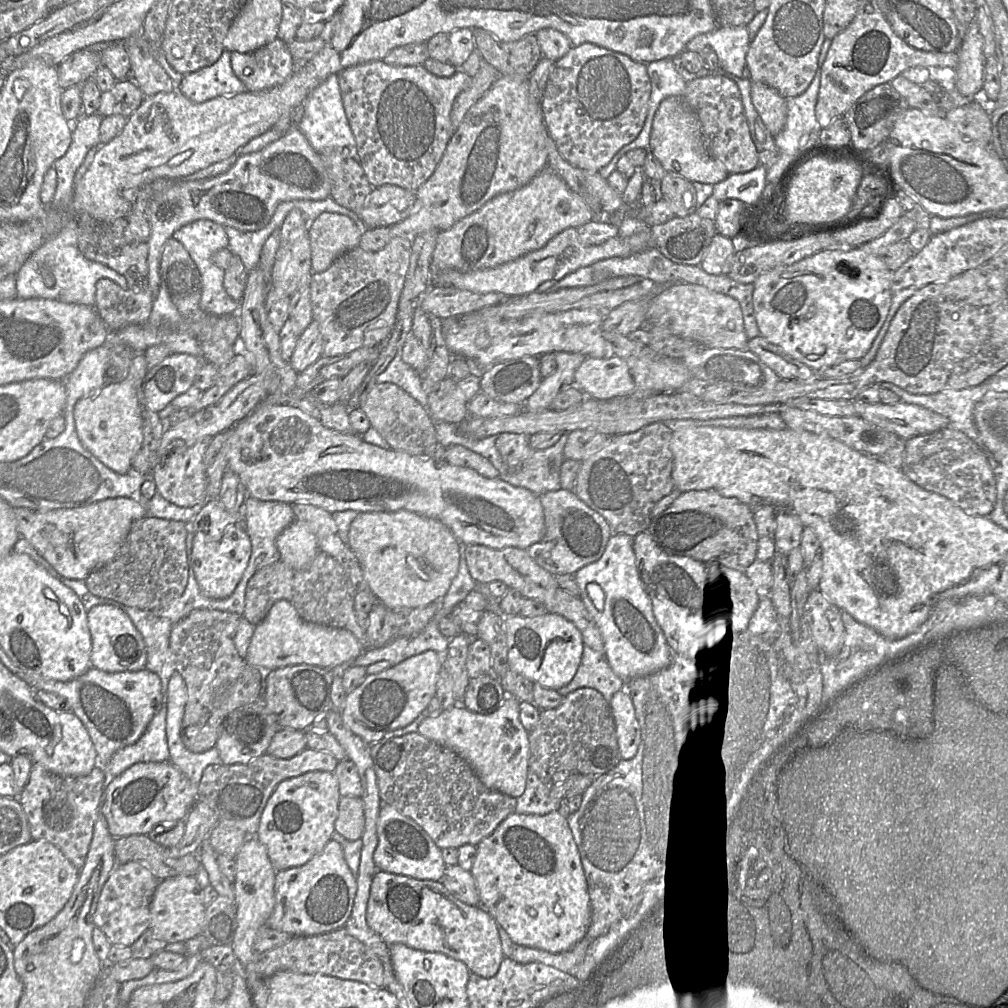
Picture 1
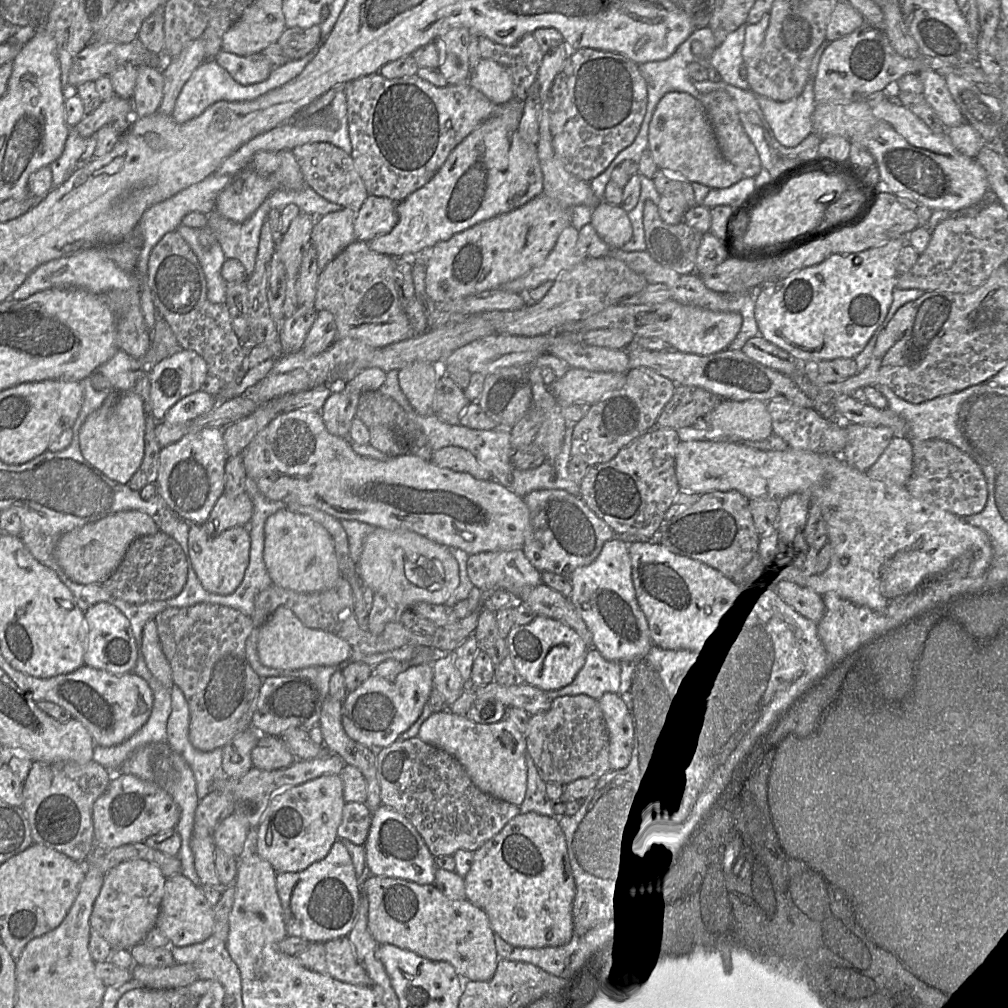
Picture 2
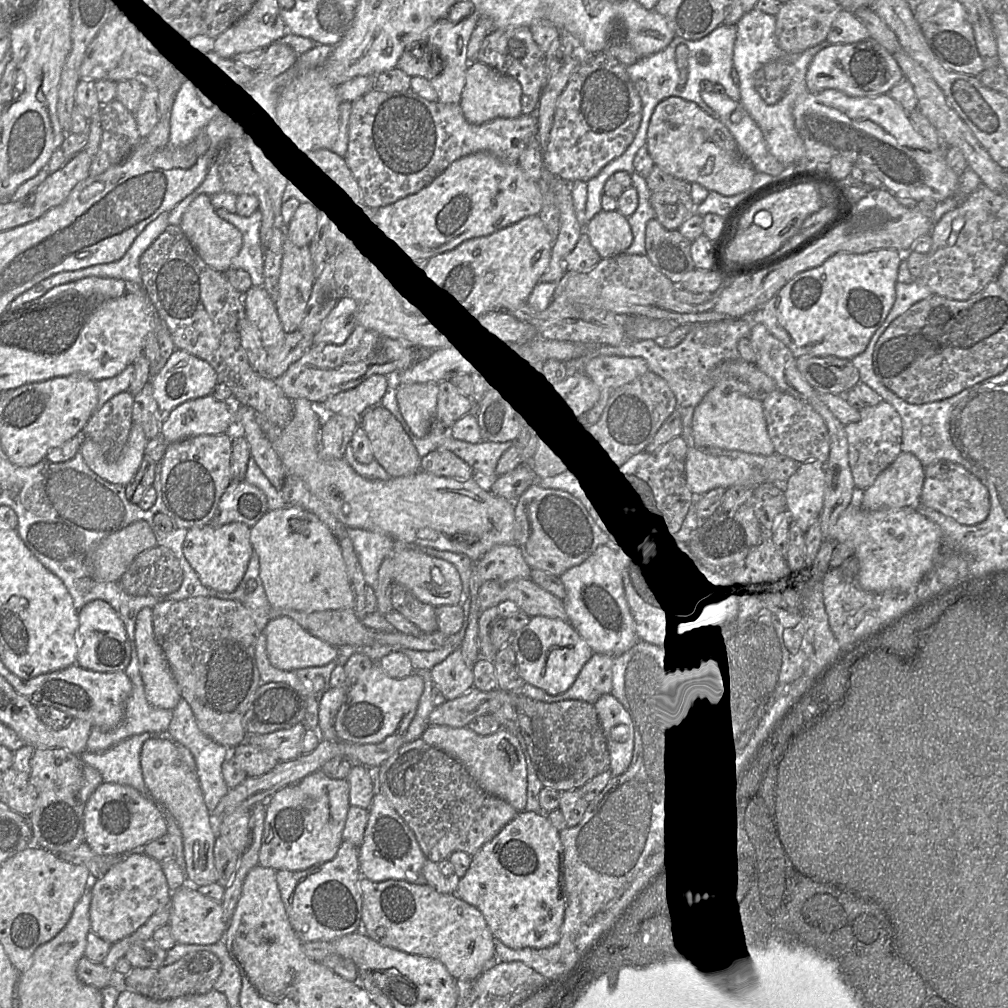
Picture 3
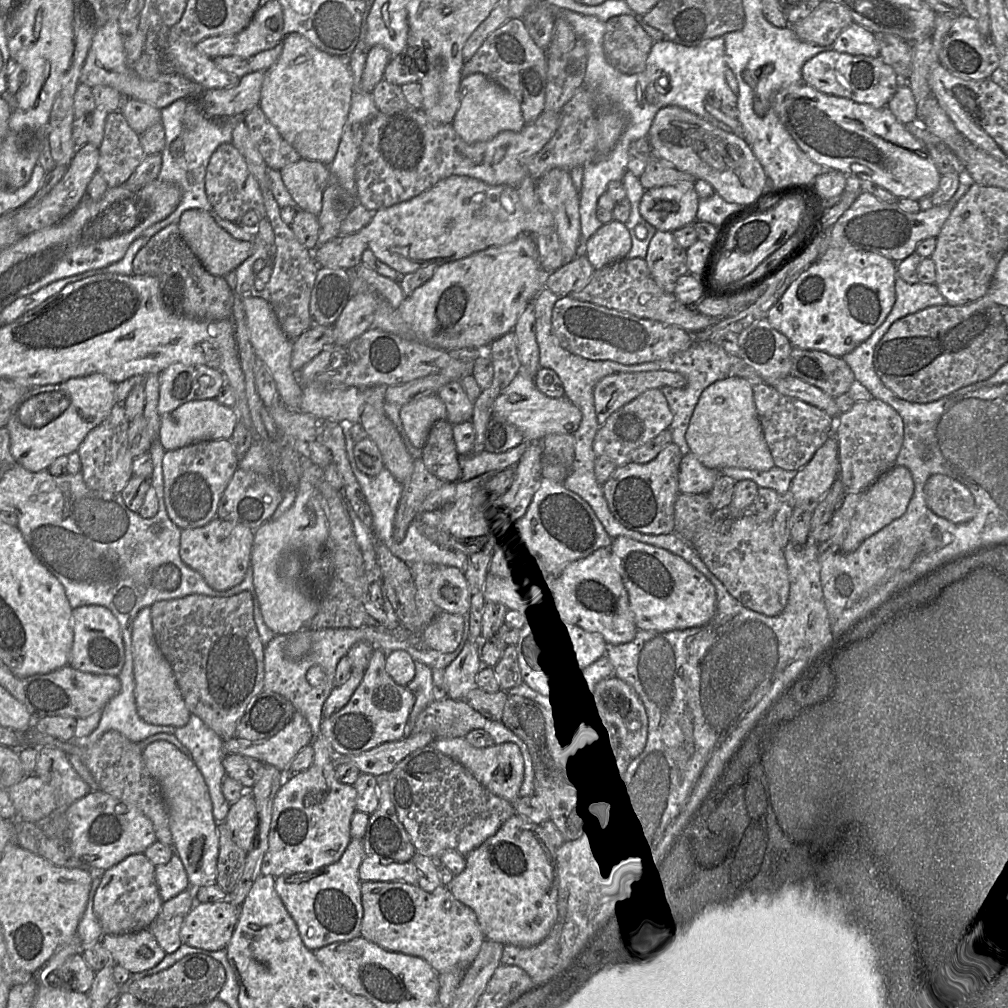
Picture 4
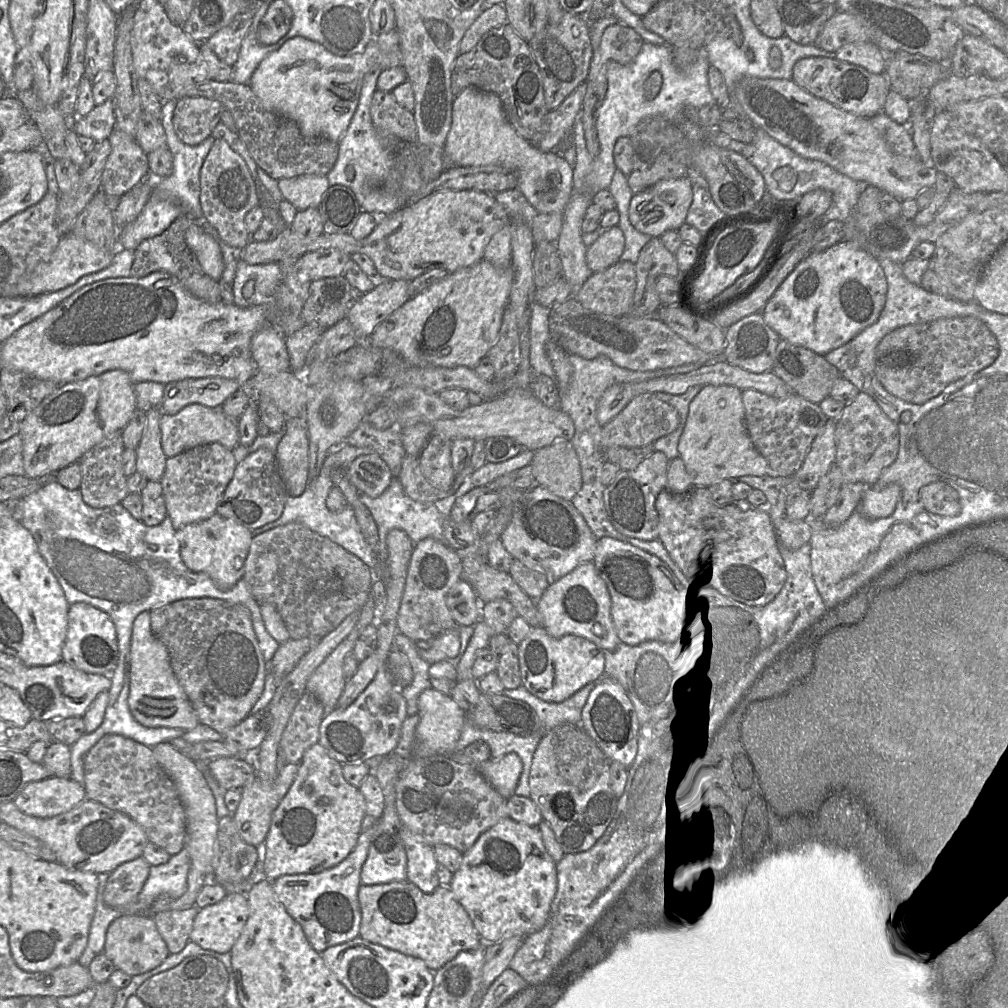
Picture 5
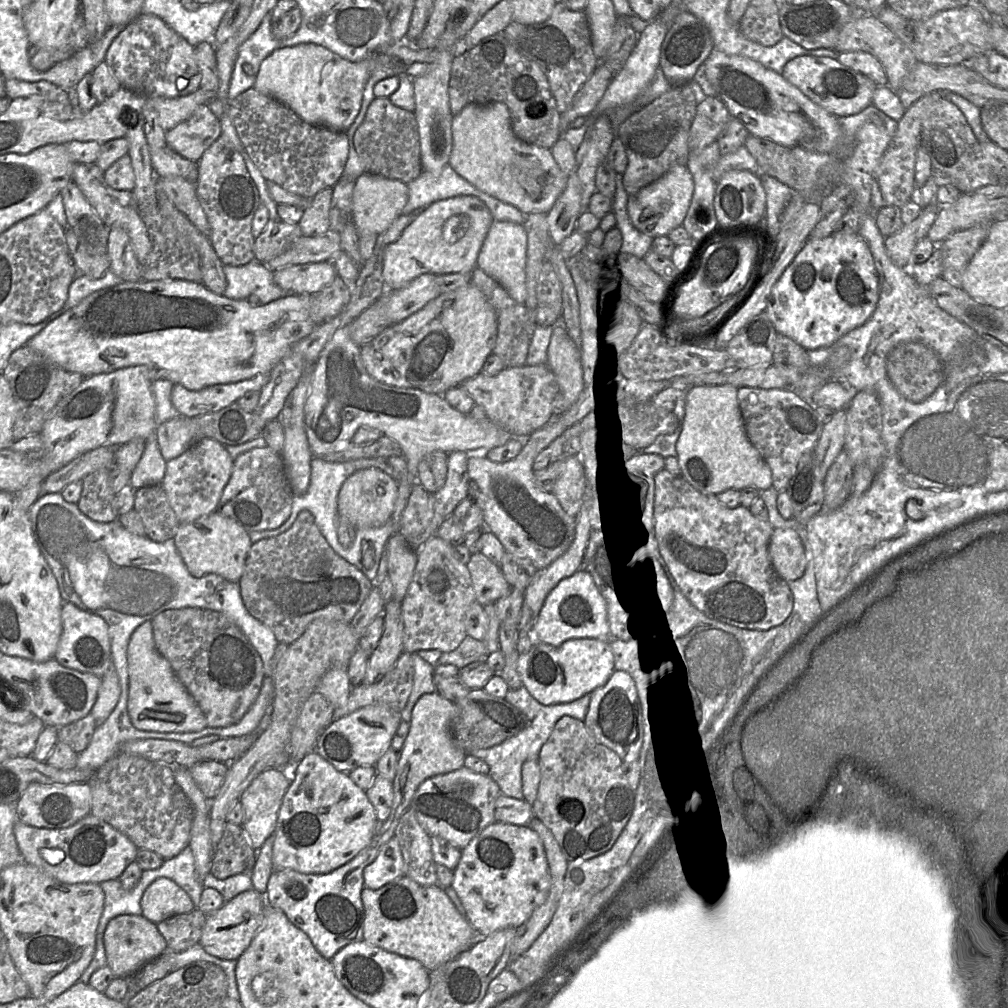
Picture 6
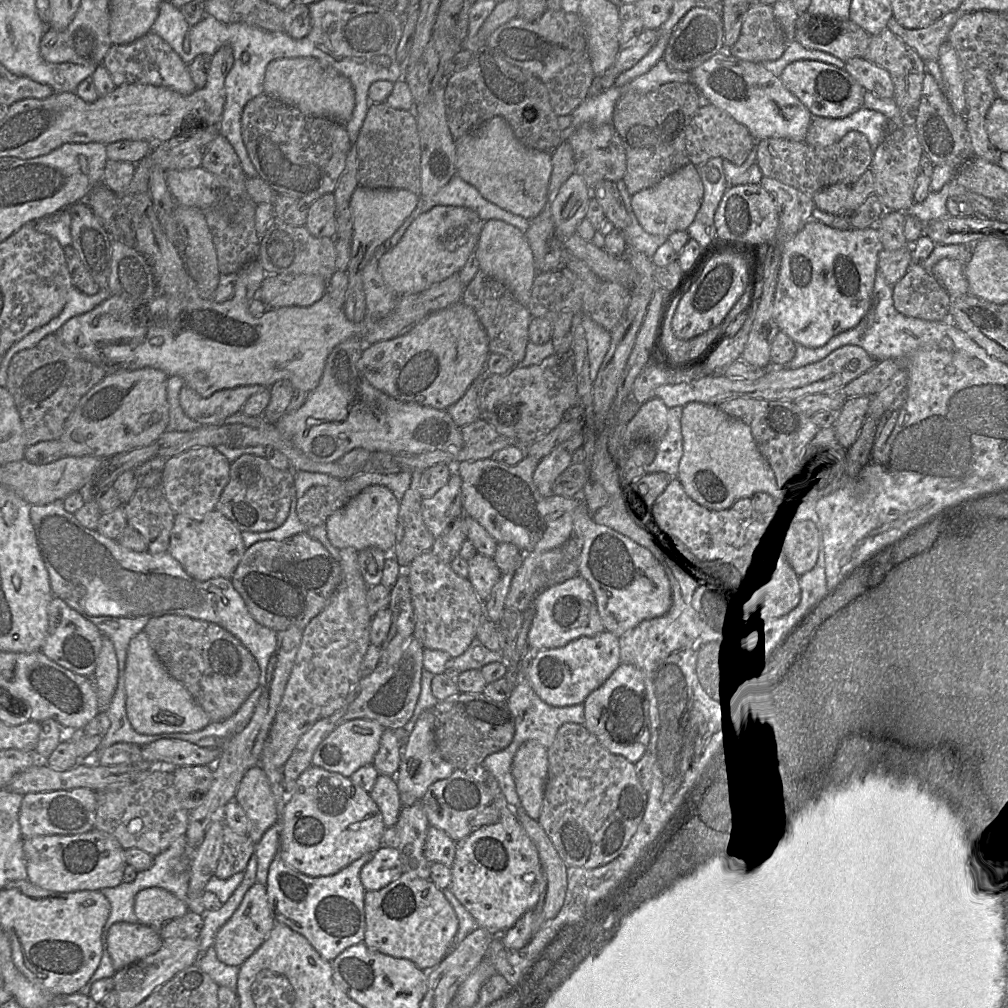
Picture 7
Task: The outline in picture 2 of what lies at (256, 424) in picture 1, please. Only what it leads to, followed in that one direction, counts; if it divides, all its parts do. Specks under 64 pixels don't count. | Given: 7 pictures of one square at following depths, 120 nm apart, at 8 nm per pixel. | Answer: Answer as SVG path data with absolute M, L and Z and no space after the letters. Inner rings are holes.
M298 409L276 415L264 429L256 434L243 450L241 456L246 470L246 476L251 477L256 482L259 491L270 500L283 501L285 504L288 502L298 502L302 505L312 506L339 520L357 520L390 531L408 530L441 545L459 548L469 555L478 554L480 552L522 549L526 539L526 530L530 524L529 509L523 498L511 492L499 482L494 480L478 480L468 473L460 473L447 468L440 468L431 461L418 457L413 453L389 458L386 461L360 456L352 449L348 437L335 436L327 431L323 423L321 412L319 411Z

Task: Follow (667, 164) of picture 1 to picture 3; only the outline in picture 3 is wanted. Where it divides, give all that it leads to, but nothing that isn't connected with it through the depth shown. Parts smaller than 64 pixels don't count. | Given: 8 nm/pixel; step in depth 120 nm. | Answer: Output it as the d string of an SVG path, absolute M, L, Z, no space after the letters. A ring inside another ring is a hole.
M676 96L662 100L655 107L648 126L646 146L654 165L661 170L691 184L699 183L723 196L735 196L748 190L756 173L749 161L739 154L735 138L719 119L708 115L696 103Z

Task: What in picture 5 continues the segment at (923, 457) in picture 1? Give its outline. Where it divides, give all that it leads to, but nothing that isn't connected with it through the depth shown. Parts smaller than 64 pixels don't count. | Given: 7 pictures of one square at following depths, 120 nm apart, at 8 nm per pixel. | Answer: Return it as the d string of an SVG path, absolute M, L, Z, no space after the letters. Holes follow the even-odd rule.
M942 482L921 488L919 501L927 512L939 516L954 516L961 509L957 491Z

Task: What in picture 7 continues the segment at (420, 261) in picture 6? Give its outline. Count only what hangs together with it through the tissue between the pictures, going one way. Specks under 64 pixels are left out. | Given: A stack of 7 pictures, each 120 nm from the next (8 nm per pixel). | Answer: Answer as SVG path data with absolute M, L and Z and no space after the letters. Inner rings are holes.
M434 206L420 214L406 229L398 243L378 260L378 267L384 282L396 295L420 294L433 284L458 273L468 257L475 250L484 221L472 209L458 206Z

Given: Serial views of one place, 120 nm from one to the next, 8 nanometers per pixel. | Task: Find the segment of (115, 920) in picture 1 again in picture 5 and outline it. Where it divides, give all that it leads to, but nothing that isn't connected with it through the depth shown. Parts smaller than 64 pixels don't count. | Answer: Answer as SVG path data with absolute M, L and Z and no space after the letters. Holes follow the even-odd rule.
M142 856L119 865L109 873L103 892L104 903L125 914L125 910L136 902L150 868Z

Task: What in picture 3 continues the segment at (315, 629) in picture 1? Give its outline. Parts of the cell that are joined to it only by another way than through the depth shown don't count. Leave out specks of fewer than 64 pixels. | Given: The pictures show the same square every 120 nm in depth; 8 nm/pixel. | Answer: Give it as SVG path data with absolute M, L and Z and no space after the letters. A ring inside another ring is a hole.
M287 616L269 620L261 633L266 636L266 651L270 663L283 671L324 666L334 660L338 653L336 646L309 634L297 622Z

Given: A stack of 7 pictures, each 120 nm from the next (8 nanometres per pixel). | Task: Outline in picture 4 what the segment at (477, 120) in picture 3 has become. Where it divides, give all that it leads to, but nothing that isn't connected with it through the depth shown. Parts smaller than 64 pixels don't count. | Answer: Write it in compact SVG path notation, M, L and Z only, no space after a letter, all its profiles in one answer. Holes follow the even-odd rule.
M481 73L465 76L460 84L460 102L451 122L461 139L468 143L490 140L503 131L520 131L525 126L518 100Z

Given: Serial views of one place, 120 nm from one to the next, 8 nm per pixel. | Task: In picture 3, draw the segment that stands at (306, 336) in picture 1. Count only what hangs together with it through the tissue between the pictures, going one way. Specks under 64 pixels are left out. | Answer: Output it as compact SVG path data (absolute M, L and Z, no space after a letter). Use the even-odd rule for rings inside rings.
M340 298L336 306L322 322L317 333L313 336L314 345L342 345L356 327L354 315L357 303L352 298Z

